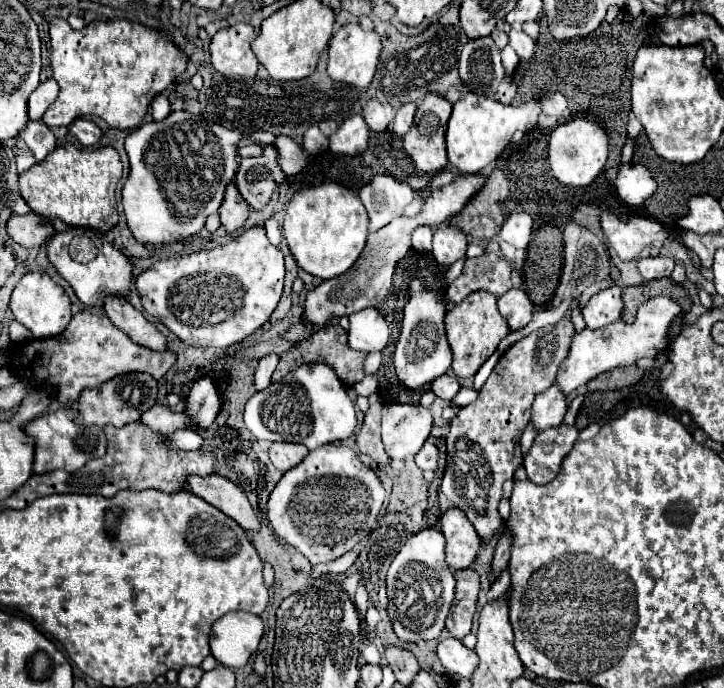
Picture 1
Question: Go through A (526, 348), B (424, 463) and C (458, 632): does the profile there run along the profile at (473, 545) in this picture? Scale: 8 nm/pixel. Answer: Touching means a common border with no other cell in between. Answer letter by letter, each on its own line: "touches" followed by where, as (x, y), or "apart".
A: touches (470, 521)
B: apart
C: touches (462, 569)

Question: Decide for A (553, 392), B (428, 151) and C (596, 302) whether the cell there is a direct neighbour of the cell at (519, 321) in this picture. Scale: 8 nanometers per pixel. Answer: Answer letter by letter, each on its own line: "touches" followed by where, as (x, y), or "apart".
A: apart
B: apart
C: apart

